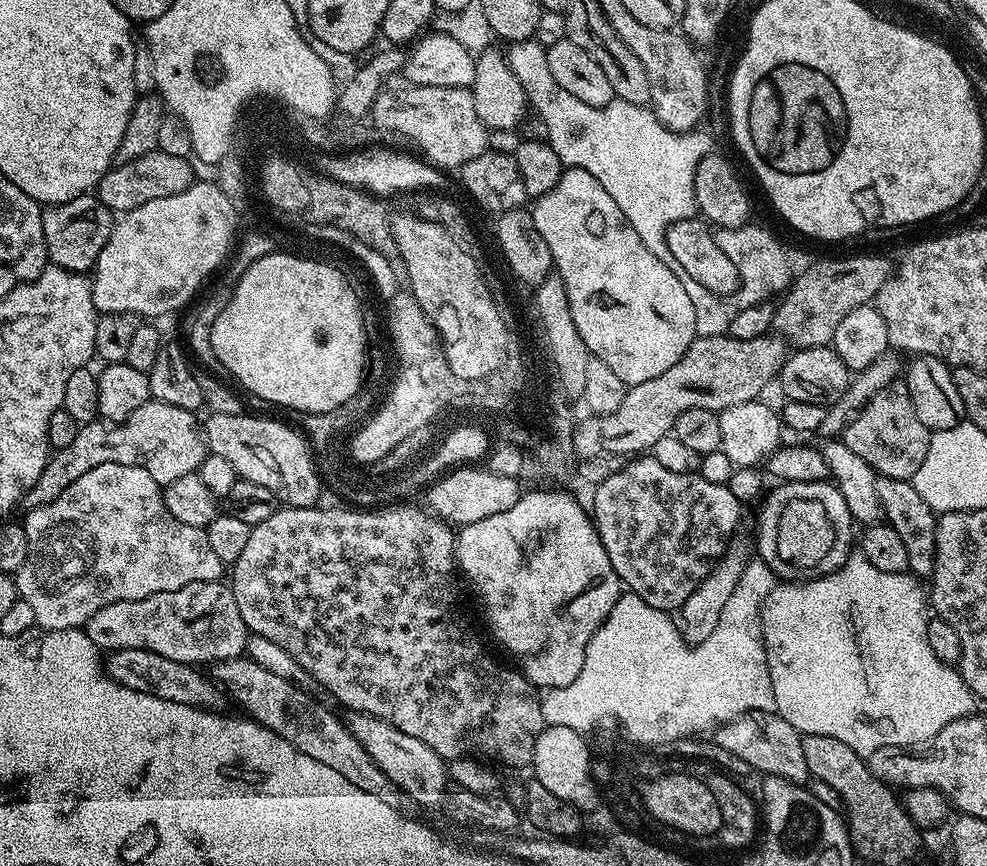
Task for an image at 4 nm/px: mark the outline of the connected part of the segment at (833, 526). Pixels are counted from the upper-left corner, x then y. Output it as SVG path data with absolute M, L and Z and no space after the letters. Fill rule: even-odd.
M828 480L814 482L780 482L776 489L769 491L759 505L760 517L756 520L756 548L759 559L768 564L773 574L784 582L815 580L818 576L828 576L836 572L854 552L854 521L846 498Z

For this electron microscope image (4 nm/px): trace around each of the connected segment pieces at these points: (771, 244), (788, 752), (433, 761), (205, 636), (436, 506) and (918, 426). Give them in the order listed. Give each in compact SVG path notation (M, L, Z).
M749 222L743 228L722 228L715 233L718 246L722 248L722 254L730 258L730 262L738 272L740 287L734 293L737 309L771 301L773 299L771 296L779 297L794 276L783 246L766 229L755 228L754 224Z
M748 712L717 727L715 732L715 743L720 745L722 750L743 762L748 762L754 771L761 772L764 776L786 778L795 784L809 783L806 757L802 755L800 741L802 733L794 726L790 726L790 722L786 722L786 718L782 718L779 712Z
M365 712L349 715L346 725L382 773L408 794L413 802L417 805L436 804L443 798L444 791L450 787L449 769L445 760L434 754L426 742L418 742L418 738L410 738L410 734L402 734L402 730L393 724L368 716Z
M220 580L210 582L190 582L178 590L166 590L158 594L150 594L146 598L114 602L102 606L98 614L89 618L86 631L90 642L94 642L101 650L133 648L148 650L163 657L174 659L175 662L195 666L213 666L220 660L243 657L250 633L246 622L242 622L242 613L238 610L238 602L234 602L234 594L227 583Z
M482 466L454 467L427 489L427 507L431 515L449 525L463 526L470 522L482 522L482 518L490 518L490 514L502 514L502 510L510 510L510 506L520 500L522 487L520 488L521 481L517 477L503 476L487 467L478 467Z
M893 382L878 390L865 402L845 426L842 439L858 458L875 470L877 477L911 480L918 473L918 468L926 459L930 447L932 432L918 418L918 410L914 410L914 402L910 398L907 383Z

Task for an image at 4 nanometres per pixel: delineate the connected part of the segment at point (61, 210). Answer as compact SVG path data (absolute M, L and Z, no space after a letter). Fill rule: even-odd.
M92 194L79 196L70 202L47 205L42 211L42 234L46 238L49 261L57 268L91 273L111 236L113 225L114 213Z

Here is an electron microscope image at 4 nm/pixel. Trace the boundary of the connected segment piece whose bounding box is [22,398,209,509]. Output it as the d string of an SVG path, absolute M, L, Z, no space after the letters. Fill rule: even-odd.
M149 398L134 410L134 414L130 414L130 418L117 424L100 418L81 424L70 446L57 448L49 455L38 482L30 486L23 498L23 507L37 508L46 506L46 502L54 502L70 482L78 482L86 470L94 470L94 466L102 466L106 462L138 466L162 486L196 472L205 456L209 455L201 421L196 419L197 413L182 410L182 406L170 406L170 402Z

